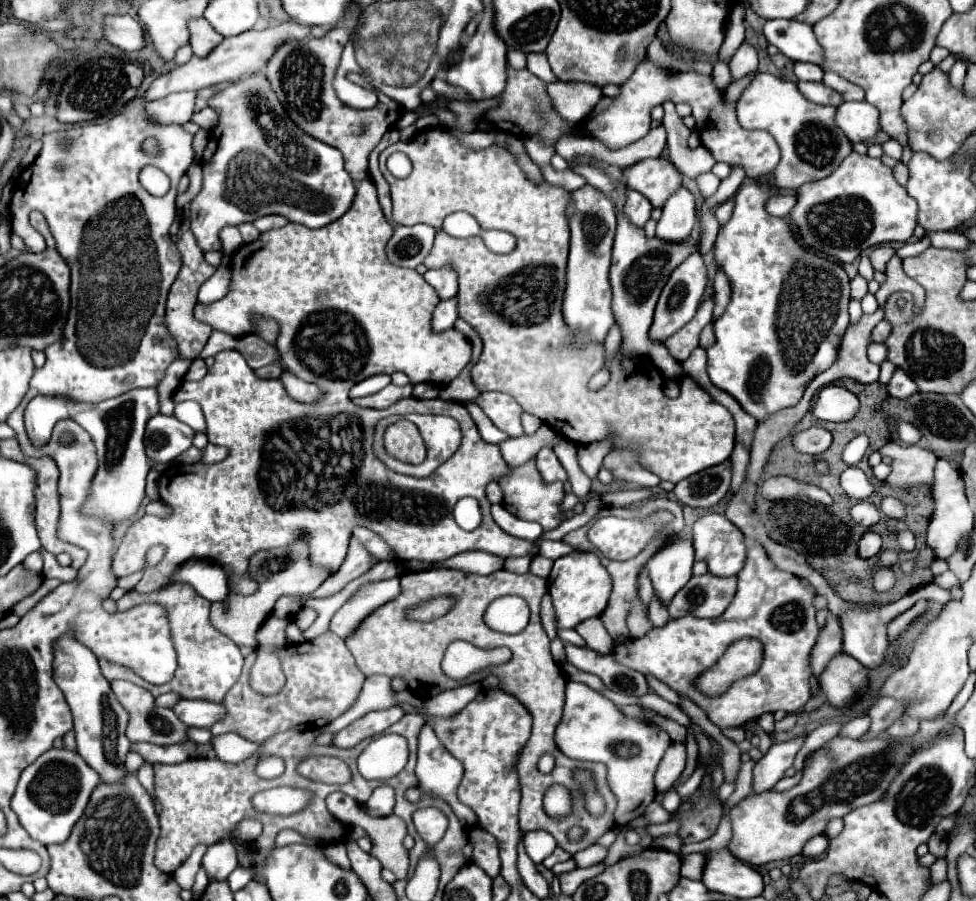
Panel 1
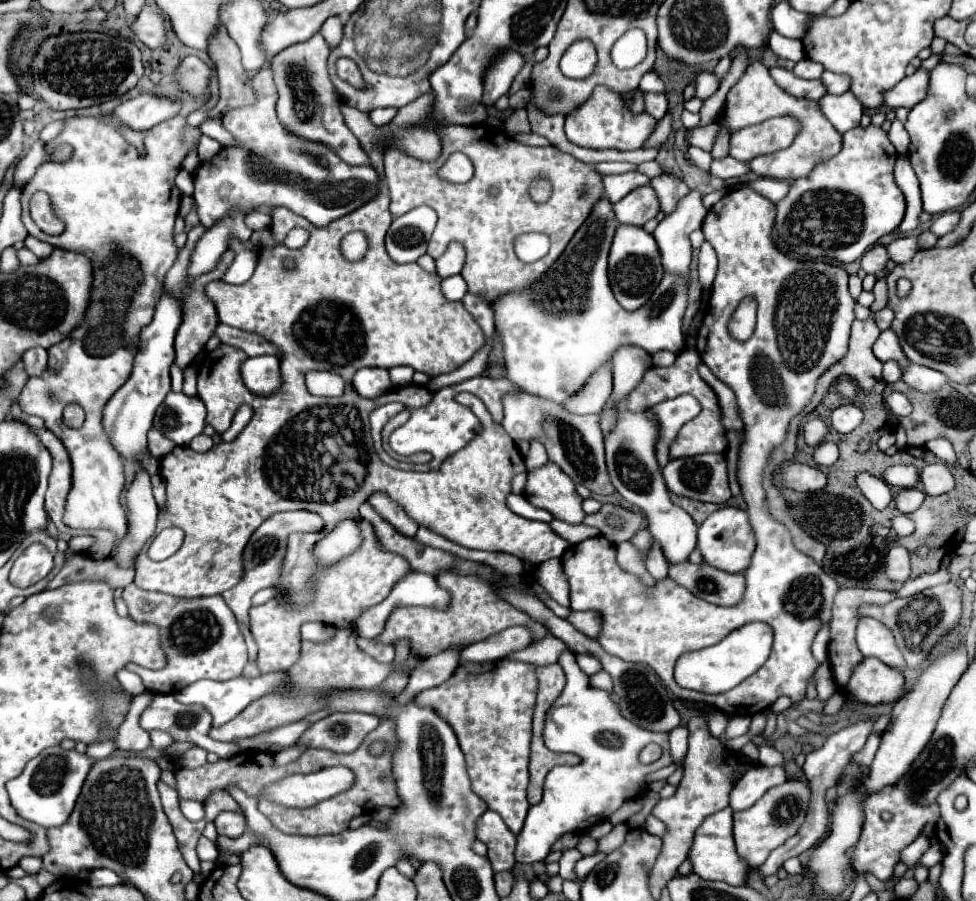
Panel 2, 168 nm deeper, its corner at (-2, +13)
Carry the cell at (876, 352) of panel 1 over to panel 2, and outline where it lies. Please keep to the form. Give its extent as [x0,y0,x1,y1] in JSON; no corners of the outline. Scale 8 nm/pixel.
[873,330,909,366]

